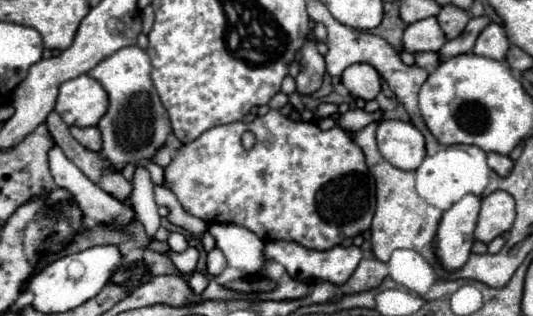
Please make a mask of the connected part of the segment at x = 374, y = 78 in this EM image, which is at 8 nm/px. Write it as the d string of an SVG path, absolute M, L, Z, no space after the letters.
M353 64L345 68L345 72L341 74L341 84L355 98L363 98L365 102L373 100L381 92L379 72L371 64Z

